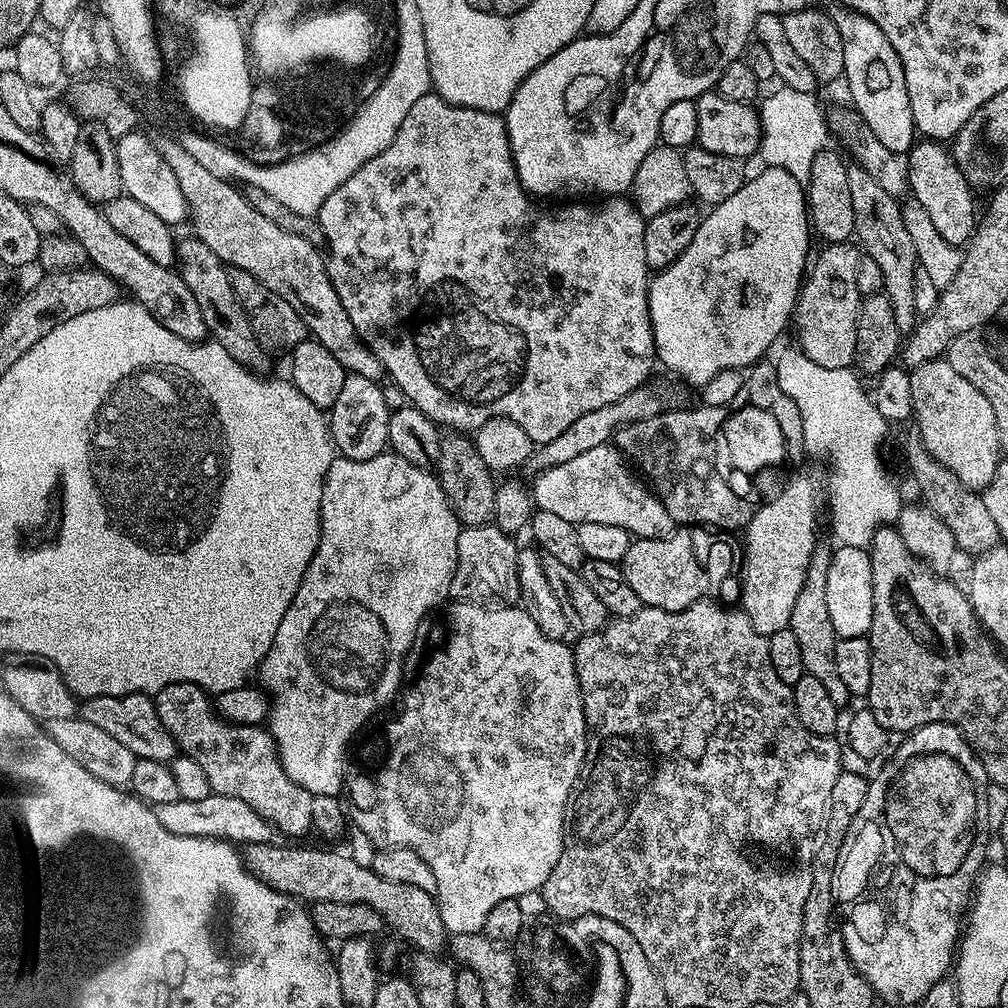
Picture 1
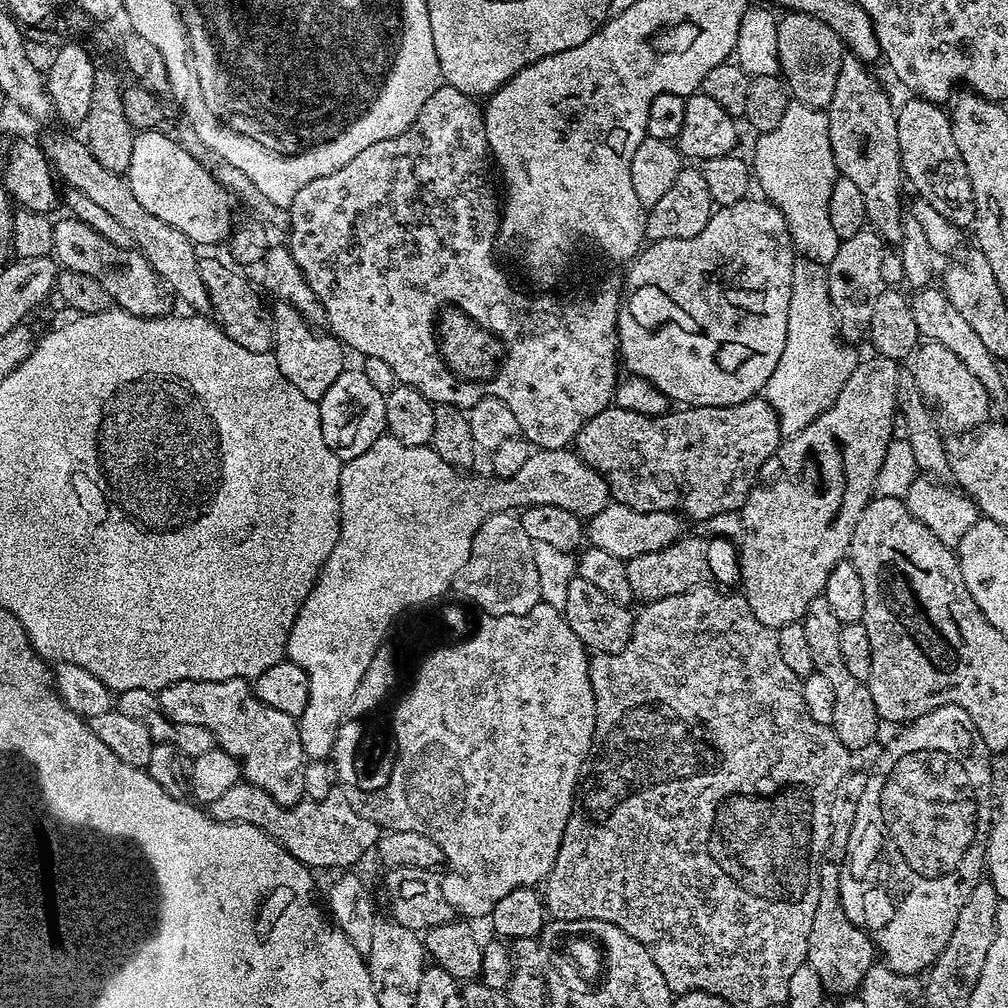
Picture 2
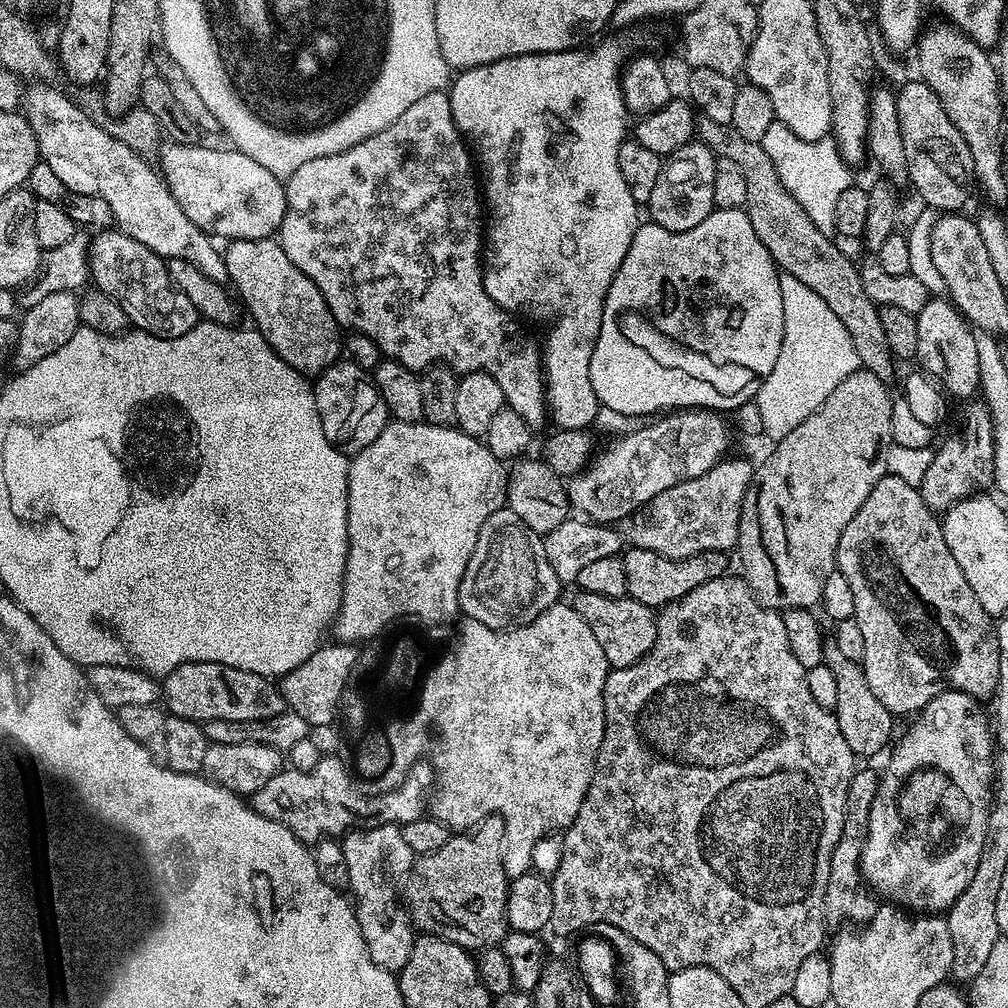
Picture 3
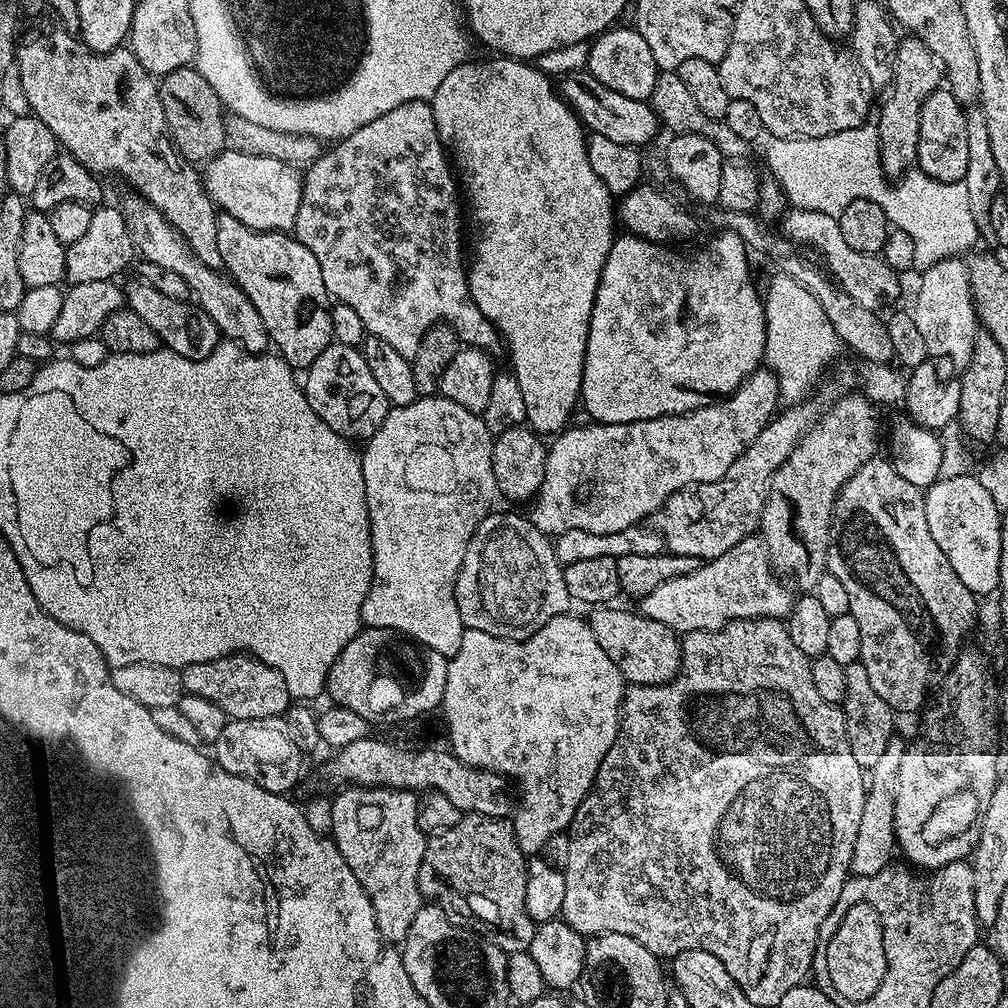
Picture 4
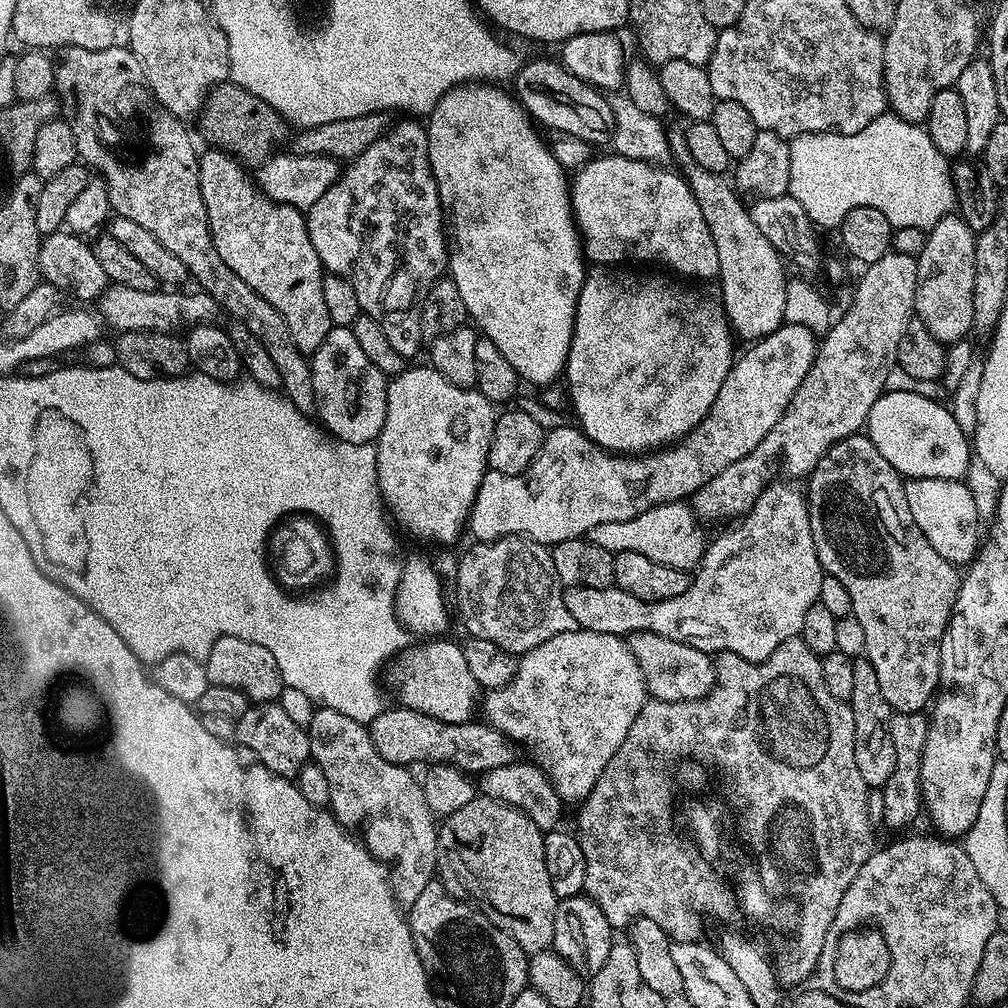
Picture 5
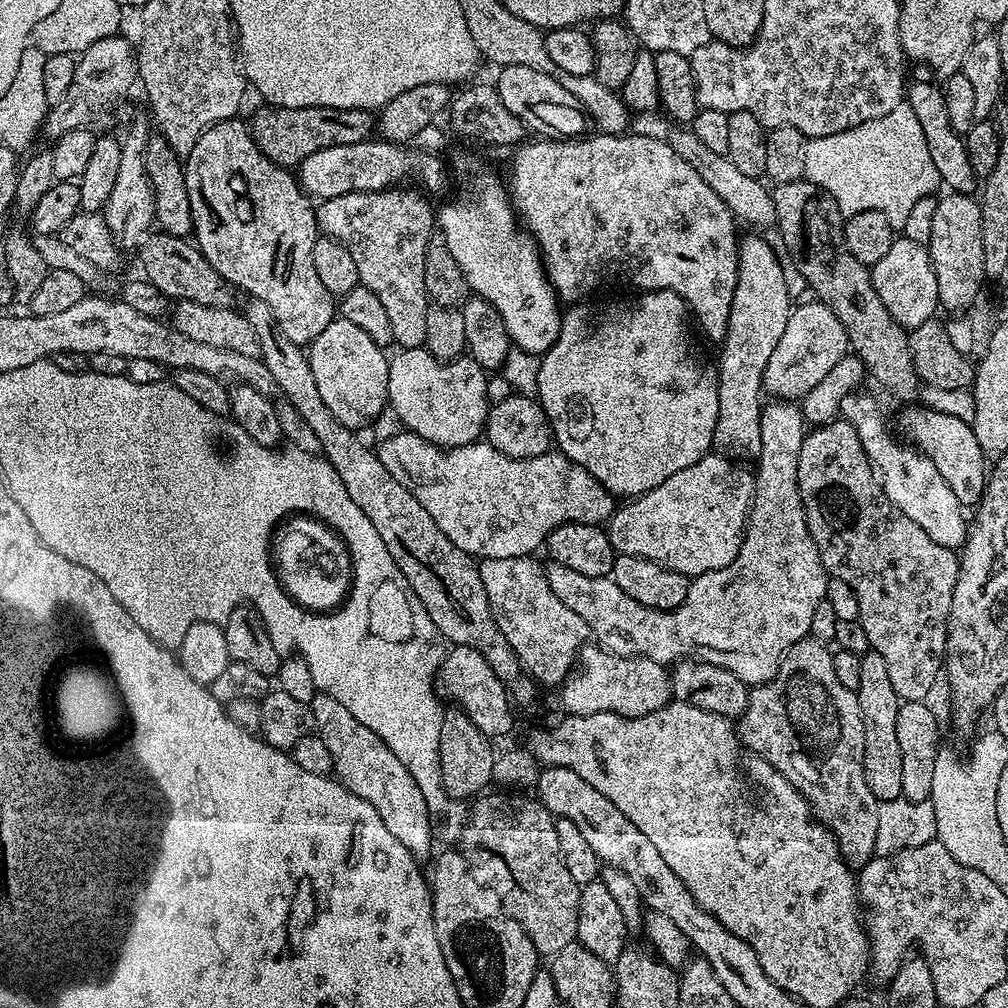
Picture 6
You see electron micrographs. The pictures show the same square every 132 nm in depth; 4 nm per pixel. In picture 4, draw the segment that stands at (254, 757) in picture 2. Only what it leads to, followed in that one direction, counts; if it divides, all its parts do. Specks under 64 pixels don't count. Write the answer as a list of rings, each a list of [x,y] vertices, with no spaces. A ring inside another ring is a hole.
[[[233,654],[210,662],[194,662],[179,669],[179,673],[187,695],[201,696],[214,702],[214,706],[222,706],[224,713],[233,720],[283,716],[290,707],[286,678],[254,656]]]

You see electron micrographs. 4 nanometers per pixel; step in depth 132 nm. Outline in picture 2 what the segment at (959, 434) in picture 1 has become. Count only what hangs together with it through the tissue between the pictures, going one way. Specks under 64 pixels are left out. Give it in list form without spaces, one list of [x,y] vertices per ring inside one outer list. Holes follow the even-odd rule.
[[[930,340],[917,347],[914,353],[915,360],[916,364],[913,363],[910,369],[914,378],[918,378],[918,390],[922,390],[926,402],[938,413],[945,429],[952,428],[948,430],[963,433],[989,423],[990,401],[986,390],[982,382],[974,378],[966,362],[962,362],[962,358],[954,354],[954,350],[946,350],[946,346]]]

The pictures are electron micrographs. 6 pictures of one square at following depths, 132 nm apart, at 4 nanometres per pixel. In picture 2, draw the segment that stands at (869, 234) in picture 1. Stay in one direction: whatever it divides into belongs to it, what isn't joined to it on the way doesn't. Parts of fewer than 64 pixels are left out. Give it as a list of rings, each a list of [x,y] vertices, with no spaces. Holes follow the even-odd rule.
[[[846,54],[842,58],[842,66],[838,70],[838,82],[834,82],[834,98],[830,98],[828,107],[828,129],[830,130],[830,150],[834,154],[834,162],[836,163],[836,171],[840,176],[850,178],[850,182],[854,182],[854,186],[858,186],[859,192],[862,193],[862,203],[866,206],[866,218],[868,224],[874,231],[884,239],[885,245],[899,245],[902,238],[902,230],[904,229],[904,218],[906,215],[906,204],[900,201],[900,180],[902,184],[902,169],[900,167],[900,151],[898,150],[898,122],[896,121],[896,108],[890,97],[884,93],[882,85],[876,81],[876,76],[871,72],[869,65],[851,54]]]

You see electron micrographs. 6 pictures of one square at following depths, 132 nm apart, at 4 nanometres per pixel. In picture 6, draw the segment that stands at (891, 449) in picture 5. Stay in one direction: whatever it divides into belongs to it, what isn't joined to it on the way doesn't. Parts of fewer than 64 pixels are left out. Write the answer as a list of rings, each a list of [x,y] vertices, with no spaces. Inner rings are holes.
[[[910,406],[900,418],[900,426],[906,437],[924,456],[930,458],[938,474],[955,491],[961,505],[972,508],[979,505],[987,484],[988,462],[984,451],[973,433],[971,423],[960,418],[932,411],[923,406]]]

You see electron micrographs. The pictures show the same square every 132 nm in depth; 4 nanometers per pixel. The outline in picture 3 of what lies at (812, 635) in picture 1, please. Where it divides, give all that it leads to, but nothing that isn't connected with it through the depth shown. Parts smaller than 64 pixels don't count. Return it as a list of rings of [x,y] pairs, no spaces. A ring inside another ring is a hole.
[[[834,642],[824,645],[824,663],[834,674],[834,682],[838,686],[838,702],[834,709],[838,730],[842,730],[842,738],[846,738],[846,746],[857,758],[876,756],[884,747],[889,747],[888,740],[893,739],[891,726],[893,714],[878,702],[874,690],[870,690],[870,682],[866,682],[864,665],[859,660],[851,660],[842,655],[842,650]],[[888,744],[888,745],[887,745]]]

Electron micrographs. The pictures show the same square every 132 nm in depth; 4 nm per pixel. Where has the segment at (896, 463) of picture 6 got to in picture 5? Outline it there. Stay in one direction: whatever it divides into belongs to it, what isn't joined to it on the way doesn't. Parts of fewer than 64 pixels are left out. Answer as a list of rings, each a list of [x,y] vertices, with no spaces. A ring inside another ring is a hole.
[[[934,478],[909,479],[904,485],[906,502],[910,502],[910,514],[918,522],[918,530],[926,534],[930,546],[942,554],[951,564],[967,566],[976,559],[982,543],[980,512],[972,492],[961,480],[935,480]]]

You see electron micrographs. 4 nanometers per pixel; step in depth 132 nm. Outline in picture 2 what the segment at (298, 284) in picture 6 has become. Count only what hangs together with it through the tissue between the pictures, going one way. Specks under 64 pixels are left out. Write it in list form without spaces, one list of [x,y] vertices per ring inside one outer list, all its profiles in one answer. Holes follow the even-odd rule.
[[[276,302],[271,305],[272,321],[274,322],[274,342],[271,353],[276,357],[278,370],[286,374],[291,382],[306,398],[319,401],[326,390],[346,370],[344,355],[346,349],[335,336],[324,330],[317,330],[304,319],[294,306],[286,302]]]

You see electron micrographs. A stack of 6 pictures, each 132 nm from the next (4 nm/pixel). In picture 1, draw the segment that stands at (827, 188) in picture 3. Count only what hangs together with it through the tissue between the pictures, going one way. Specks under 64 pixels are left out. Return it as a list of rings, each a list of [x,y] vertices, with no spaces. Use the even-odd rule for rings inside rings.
[[[780,86],[777,92],[766,96],[758,104],[762,126],[759,159],[764,159],[763,163],[767,167],[781,168],[796,180],[807,181],[810,166],[814,166],[814,158],[818,158],[818,154],[825,151],[827,144],[824,143],[830,140],[825,109],[820,109],[819,102],[815,100],[817,97],[813,93],[787,86]]]

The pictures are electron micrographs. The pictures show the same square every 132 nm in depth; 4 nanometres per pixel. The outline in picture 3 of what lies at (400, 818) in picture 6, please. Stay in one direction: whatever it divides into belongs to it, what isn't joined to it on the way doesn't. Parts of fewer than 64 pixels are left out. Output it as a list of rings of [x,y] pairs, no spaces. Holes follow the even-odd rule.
[[[394,824],[357,826],[343,837],[342,843],[348,875],[346,888],[354,901],[366,950],[370,950],[370,958],[378,966],[387,972],[399,973],[406,966],[406,958],[410,958],[414,925],[402,903],[402,888],[398,882],[412,869],[414,853]]]

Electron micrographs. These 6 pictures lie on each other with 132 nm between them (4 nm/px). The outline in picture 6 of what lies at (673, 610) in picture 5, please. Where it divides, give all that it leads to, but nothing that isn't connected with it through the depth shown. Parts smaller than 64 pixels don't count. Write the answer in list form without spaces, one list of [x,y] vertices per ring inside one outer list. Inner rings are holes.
[[[781,399],[775,403],[765,403],[761,410],[761,452],[754,460],[752,506],[748,509],[748,523],[744,525],[738,554],[730,566],[695,577],[689,583],[686,598],[677,608],[668,612],[647,608],[642,602],[634,602],[630,594],[622,594],[607,576],[586,578],[586,574],[566,570],[561,564],[547,565],[550,590],[554,590],[562,606],[586,622],[599,647],[615,656],[645,656],[665,666],[681,660],[710,662],[730,670],[730,674],[737,676],[743,684],[755,686],[773,680],[784,655],[808,636],[810,617],[818,602],[825,599],[830,577],[820,561],[820,548],[814,546],[798,490],[798,454],[806,435],[804,414],[799,403]]]

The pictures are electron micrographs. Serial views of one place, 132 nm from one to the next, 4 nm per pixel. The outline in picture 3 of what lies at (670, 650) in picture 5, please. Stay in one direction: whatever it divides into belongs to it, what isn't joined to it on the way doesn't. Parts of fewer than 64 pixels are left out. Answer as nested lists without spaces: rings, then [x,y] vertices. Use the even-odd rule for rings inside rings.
[[[577,591],[576,597],[570,600],[573,608],[590,626],[598,646],[602,646],[602,654],[606,654],[609,665],[612,668],[625,668],[634,666],[647,654],[656,641],[657,613],[647,608],[642,602],[632,599],[631,596],[619,596],[618,598],[606,598],[602,594],[590,594]]]

